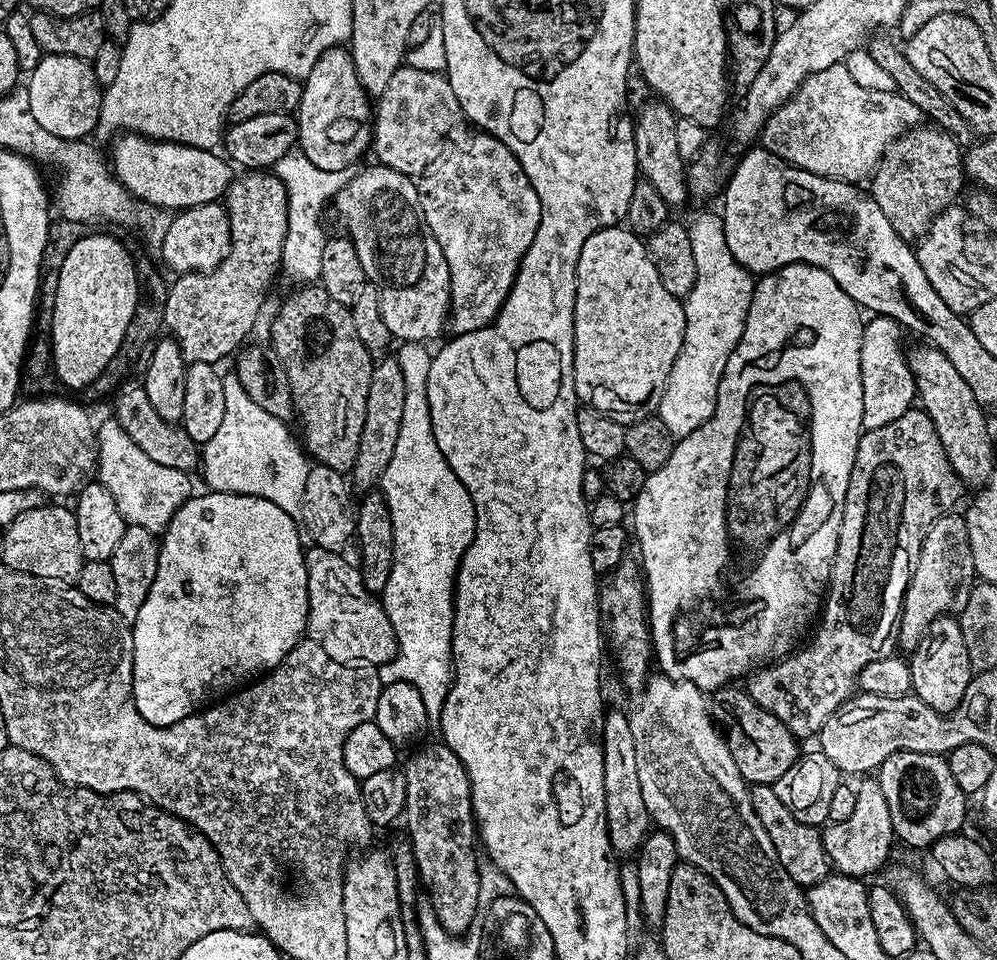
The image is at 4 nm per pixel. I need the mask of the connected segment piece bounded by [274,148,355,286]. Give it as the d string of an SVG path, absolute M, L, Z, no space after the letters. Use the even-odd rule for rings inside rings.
M295 148L279 159L274 172L286 186L288 196L287 236L283 242L281 277L296 284L294 286L315 283L321 274L322 253L328 239L321 224L322 210L335 199L338 190L353 179L355 171L351 167L338 171L323 170L306 158L299 148Z

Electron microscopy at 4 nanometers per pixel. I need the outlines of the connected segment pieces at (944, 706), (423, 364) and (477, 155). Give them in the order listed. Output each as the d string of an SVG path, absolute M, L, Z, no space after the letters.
M955 615L939 616L930 622L927 636L911 653L910 663L915 696L934 710L945 714L953 712L962 702L962 694L966 694L966 686L970 686L974 675L966 658L966 642L962 642L959 619Z
M404 342L399 345L400 349L394 352L398 366L402 368L402 382L406 384L406 406L402 409L402 430L398 442L392 451L390 462L386 466L386 470L380 475L378 481L379 491L382 493L385 502L388 504L389 515L393 524L393 556L392 569L389 572L389 581L382 593L382 603L384 605L384 613L390 618L392 628L396 631L396 657L389 660L387 664L379 665L381 685L390 683L398 683L404 680L406 683L412 684L417 688L425 703L426 714L430 718L439 717L442 706L446 702L446 694L452 686L454 679L454 665L452 663L452 619L456 613L454 607L454 589L456 587L456 571L460 568L460 560L464 557L464 551L472 545L472 540L476 537L476 511L474 510L474 502L470 498L470 494L466 490L466 486L462 486L462 482L458 478L458 474L454 474L454 470L450 470L450 466L446 462L446 458L442 454L442 450L438 450L438 442L432 433L432 423L430 422L430 406L426 398L426 378L430 378L430 362L433 358L431 351L427 352L425 345L420 342Z
M475 135L461 148L434 157L416 186L420 213L438 238L450 270L450 328L456 334L473 332L495 320L540 221L540 199L518 158L496 136Z

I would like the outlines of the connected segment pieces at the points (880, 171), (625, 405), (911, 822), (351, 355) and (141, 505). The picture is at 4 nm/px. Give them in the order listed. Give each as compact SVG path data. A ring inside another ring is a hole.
M935 126L911 128L893 140L881 156L880 165L870 177L871 184L871 198L878 202L878 210L890 218L890 226L902 239L915 241L949 204L957 203L956 195L966 185L960 143Z
M627 226L600 228L578 254L576 305L574 306L574 390L577 401L593 412L637 424L659 409L670 370L682 350L686 330L681 297L670 294L654 270L647 243Z
M895 752L878 769L882 798L890 806L890 822L897 841L905 840L912 848L927 849L938 838L955 836L968 812L966 793L958 786L952 765L943 755L921 752Z
M319 286L301 287L276 312L272 320L272 341L270 347L284 364L290 382L290 390L295 409L308 426L317 426L314 442L306 448L313 457L320 458L319 463L335 472L351 473L358 458L362 442L362 422L366 418L366 394L370 394L370 378L374 357L356 336L354 318L349 305L334 302L330 294Z
M108 418L98 428L98 480L114 494L125 525L148 534L163 533L174 514L193 495L185 473L162 466L154 458L146 458L115 418Z

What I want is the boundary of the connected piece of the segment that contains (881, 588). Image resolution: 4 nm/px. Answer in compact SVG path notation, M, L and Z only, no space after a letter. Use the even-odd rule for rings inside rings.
M913 406L909 408L906 414L902 414L902 418L894 418L894 422L890 422L886 426L867 429L861 435L856 457L854 458L854 470L850 474L850 486L846 490L846 502L844 503L844 513L842 514L840 533L838 534L838 550L832 563L832 576L828 579L826 595L822 601L822 615L819 617L819 620L821 619L820 629L817 630L816 637L805 648L803 646L797 647L795 651L783 657L779 662L773 662L761 670L751 673L750 679L747 681L749 684L746 685L746 691L755 704L762 706L762 710L774 714L774 718L778 718L778 722L782 722L798 738L804 738L804 736L815 737L819 733L821 726L826 722L826 718L830 718L830 714L837 712L847 700L852 699L857 691L862 669L870 666L872 662L884 659L886 655L884 647L887 646L888 639L891 636L893 639L894 629L900 619L900 607L912 577L912 570L916 559L920 557L920 547L930 530L930 526L938 517L951 513L955 509L952 507L959 502L960 491L962 491L962 485L956 477L956 471L948 464L948 456L944 453L938 434L934 430L934 422L919 407Z

